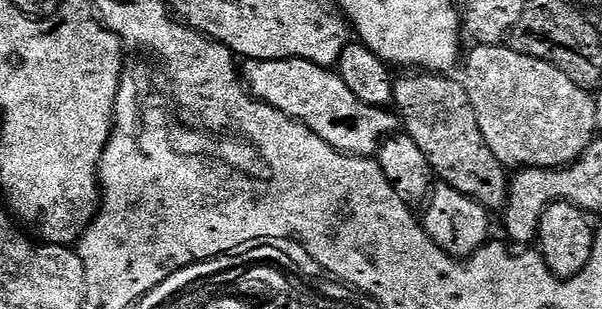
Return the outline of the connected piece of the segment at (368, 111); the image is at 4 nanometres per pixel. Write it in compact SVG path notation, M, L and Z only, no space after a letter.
M251 59L244 64L243 82L250 95L259 103L266 103L289 115L307 129L314 131L323 141L327 141L336 151L344 155L362 157L376 156L381 144L399 131L399 119L392 110L375 105L367 105L367 101L359 101L347 85L337 76L336 70L320 67L306 59Z

